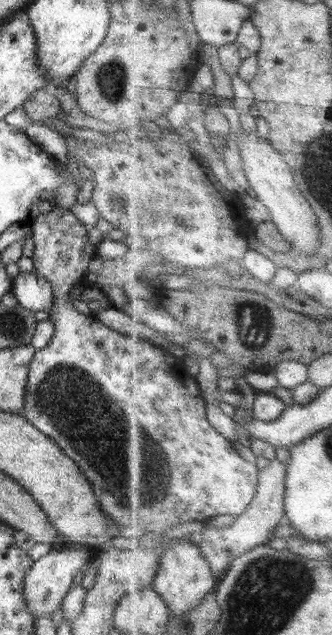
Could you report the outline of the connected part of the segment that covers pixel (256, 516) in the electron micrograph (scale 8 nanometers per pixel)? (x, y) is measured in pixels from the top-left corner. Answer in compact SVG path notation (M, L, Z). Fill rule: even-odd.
M276 457L272 464L261 470L261 485L258 486L257 498L252 506L236 522L226 528L210 527L200 540L202 553L212 564L215 575L222 579L232 567L236 558L254 551L257 547L270 544L274 538L274 529L284 524L287 519L287 477L289 464Z

